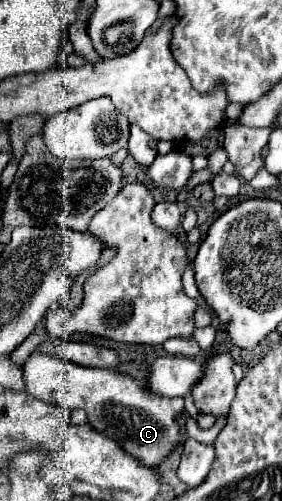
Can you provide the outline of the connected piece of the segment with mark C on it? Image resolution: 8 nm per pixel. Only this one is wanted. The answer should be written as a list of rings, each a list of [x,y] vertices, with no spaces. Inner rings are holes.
[[[30,354],[22,366],[22,372],[30,396],[50,404],[84,410],[92,428],[96,428],[100,434],[108,434],[108,438],[116,440],[126,454],[132,454],[146,468],[160,466],[178,442],[180,414],[184,412],[182,398],[162,398],[140,388],[128,374],[108,368],[78,366],[56,354]]]

